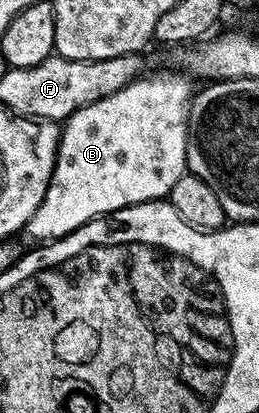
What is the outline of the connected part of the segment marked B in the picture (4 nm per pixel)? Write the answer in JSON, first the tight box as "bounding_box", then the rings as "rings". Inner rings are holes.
{"bounding_box":[24,71,191,241],"rings":[[[174,71],[145,75],[133,79],[131,83],[124,85],[124,89],[92,105],[84,105],[84,109],[72,113],[65,120],[58,136],[58,156],[50,184],[44,193],[44,201],[40,201],[36,213],[24,228],[25,234],[38,239],[34,241],[62,239],[88,221],[111,215],[113,211],[153,199],[166,199],[172,185],[176,185],[176,181],[187,174],[186,122],[190,116],[191,80],[185,74],[177,75]]]}

